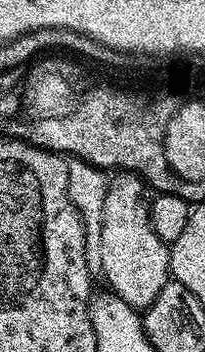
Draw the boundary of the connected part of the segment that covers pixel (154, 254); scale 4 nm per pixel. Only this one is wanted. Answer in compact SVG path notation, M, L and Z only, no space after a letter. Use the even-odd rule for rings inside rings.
M121 172L108 181L102 212L102 241L100 253L102 268L100 275L105 278L108 291L123 298L131 307L144 310L155 302L159 290L169 283L170 245L155 234L149 220L149 204L144 200L146 185L140 176ZM114 176L117 176L114 178Z

